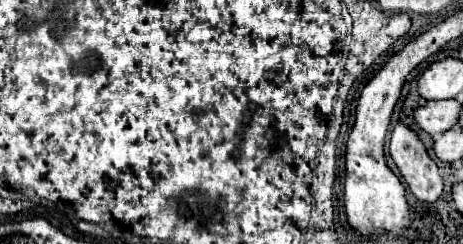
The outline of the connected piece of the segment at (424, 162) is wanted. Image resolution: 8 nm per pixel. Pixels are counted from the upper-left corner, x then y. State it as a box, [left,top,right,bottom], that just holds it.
[390,122,444,202]

